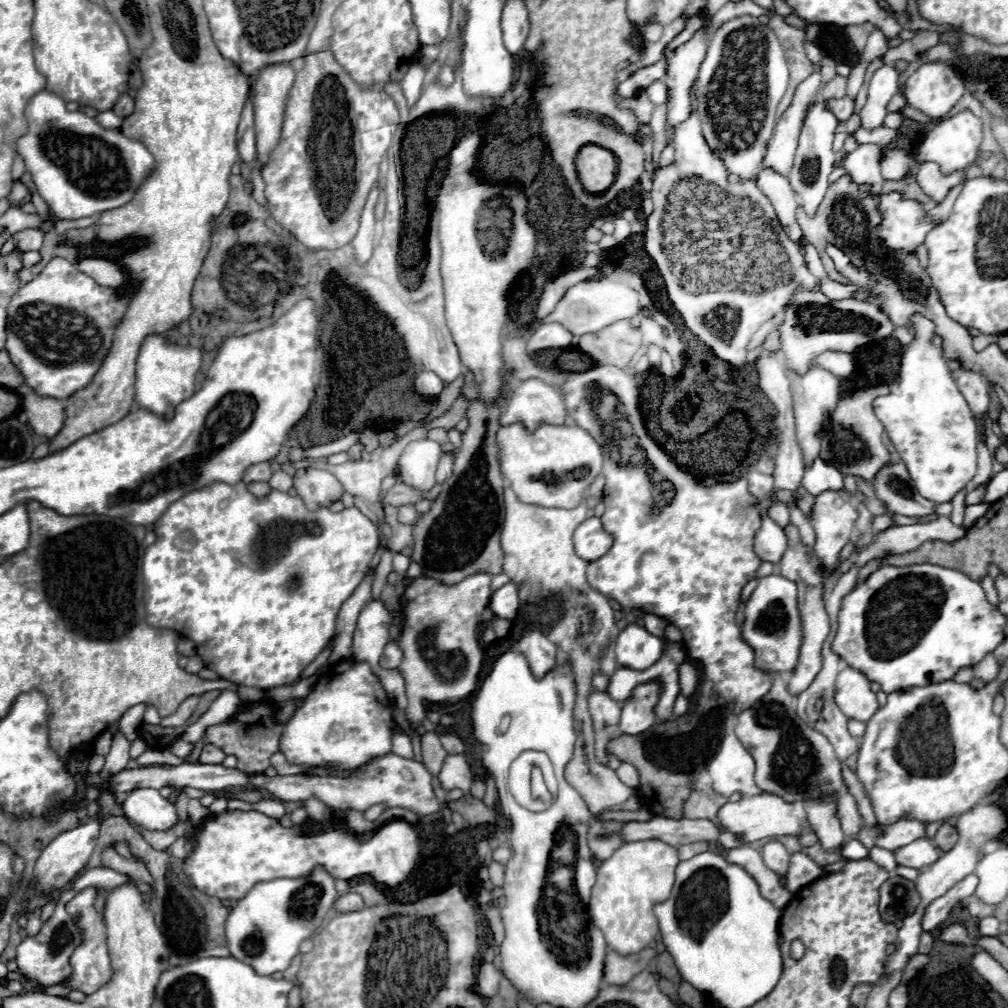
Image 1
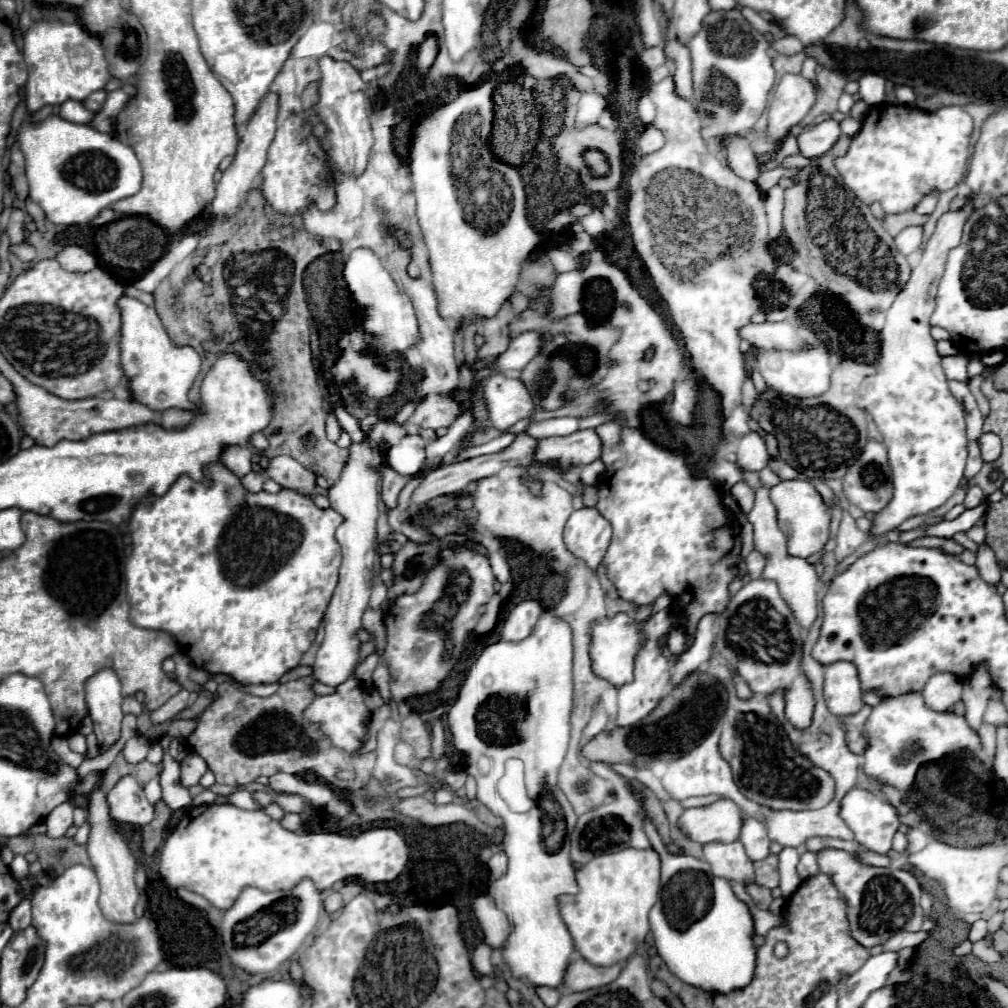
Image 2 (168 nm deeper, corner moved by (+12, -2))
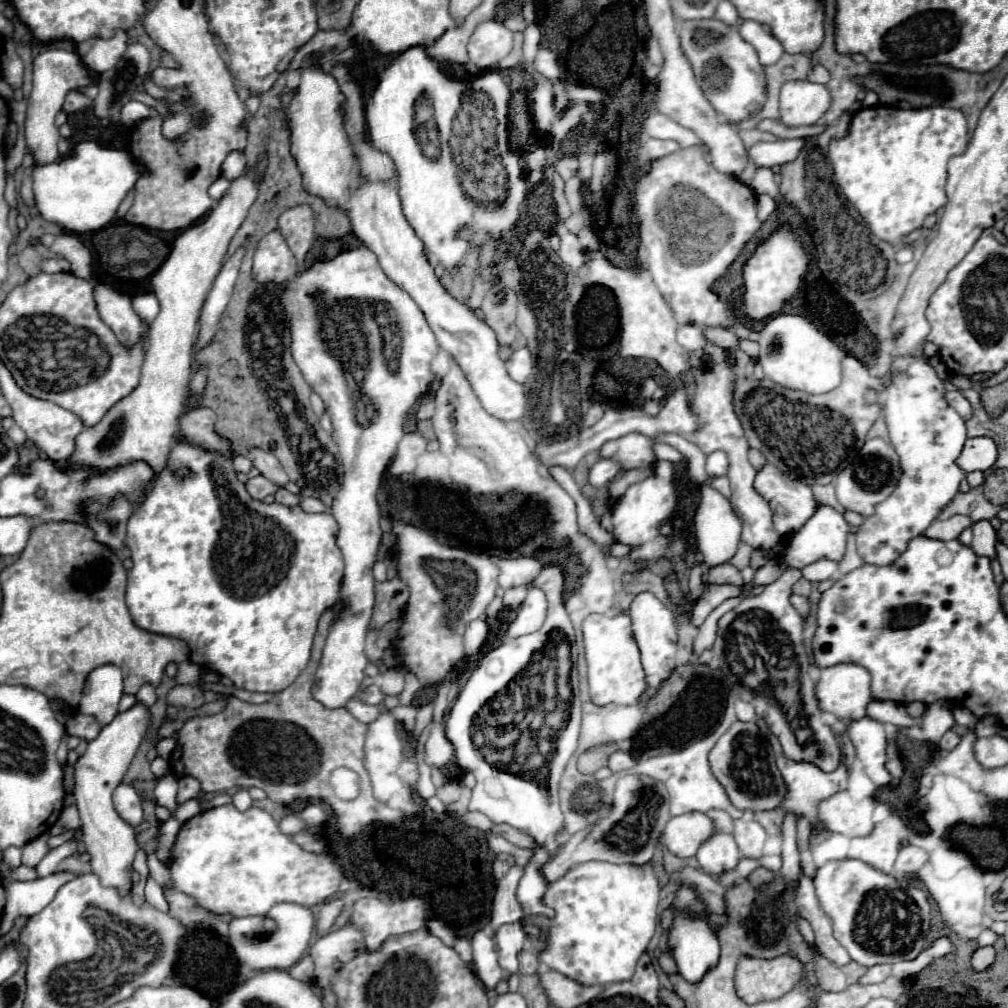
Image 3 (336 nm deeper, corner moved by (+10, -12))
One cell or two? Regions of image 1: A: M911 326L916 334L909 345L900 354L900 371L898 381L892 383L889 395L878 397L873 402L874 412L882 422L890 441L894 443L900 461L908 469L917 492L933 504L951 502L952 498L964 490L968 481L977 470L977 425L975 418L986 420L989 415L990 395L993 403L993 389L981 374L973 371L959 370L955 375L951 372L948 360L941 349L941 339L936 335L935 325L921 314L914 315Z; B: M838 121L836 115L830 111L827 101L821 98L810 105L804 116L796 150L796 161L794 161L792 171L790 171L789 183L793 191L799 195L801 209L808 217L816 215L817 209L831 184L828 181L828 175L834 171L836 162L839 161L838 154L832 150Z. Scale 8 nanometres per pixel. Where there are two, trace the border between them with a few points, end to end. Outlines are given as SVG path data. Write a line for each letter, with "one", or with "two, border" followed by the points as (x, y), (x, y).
A: two, border (955, 375), (954, 379), (957, 388), (975, 417)
B: one

